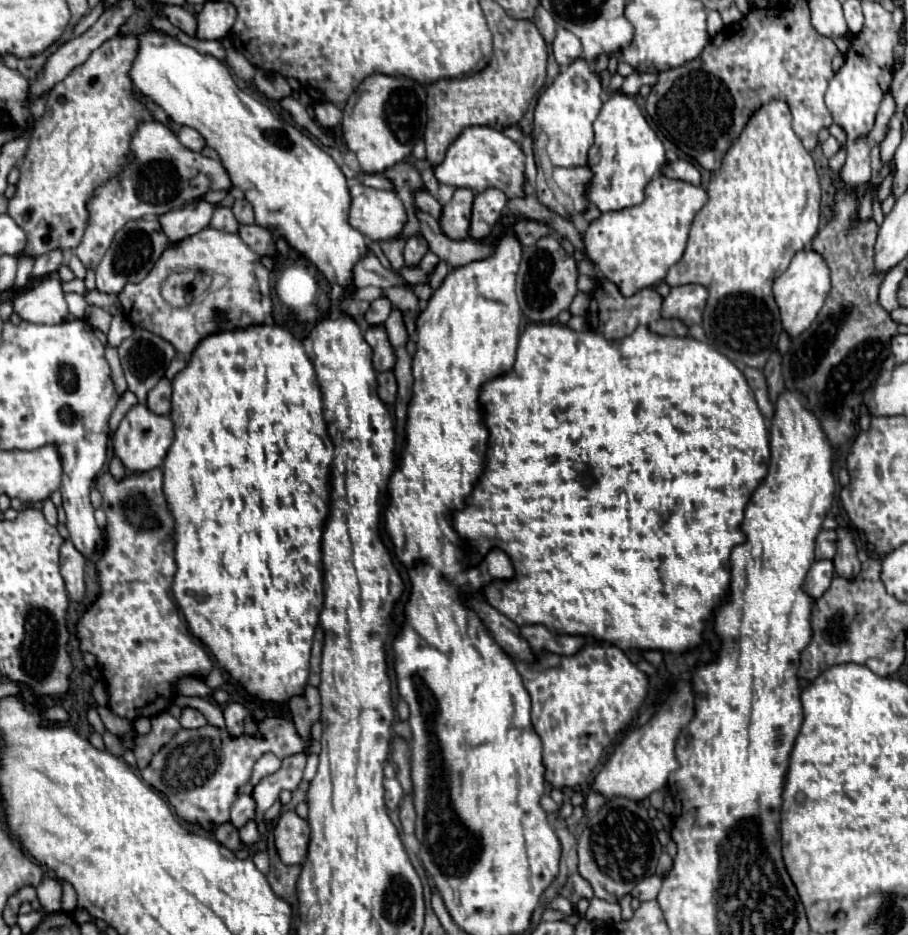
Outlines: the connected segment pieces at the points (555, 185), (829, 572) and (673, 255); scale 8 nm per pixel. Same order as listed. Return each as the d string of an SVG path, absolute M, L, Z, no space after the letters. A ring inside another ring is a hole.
M578 57L572 65L562 69L554 83L540 95L534 111L532 135L536 139L534 157L538 165L536 193L544 205L562 217L582 213L588 205L584 191L592 173L586 167L586 155L594 143L592 123L602 107L600 95L602 81L594 71L594 63L586 63L586 59Z
M816 561L816 563L812 563L812 567L804 579L804 591L812 599L820 599L824 595L826 587L830 587L832 577L834 577L832 561Z
M658 175L646 185L646 197L640 205L602 213L588 225L582 235L586 255L606 279L618 285L622 295L632 297L636 291L664 281L668 269L682 259L692 219L706 201L708 195L702 187Z

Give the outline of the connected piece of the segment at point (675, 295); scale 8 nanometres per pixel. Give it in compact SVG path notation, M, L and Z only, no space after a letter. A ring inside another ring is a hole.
M688 283L688 285L678 285L670 289L668 297L664 299L662 305L662 317L676 317L688 327L700 325L702 323L702 311L708 301L708 291L706 287L698 283Z

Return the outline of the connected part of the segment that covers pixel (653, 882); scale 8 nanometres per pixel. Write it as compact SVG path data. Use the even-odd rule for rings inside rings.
M650 875L650 877L646 877L642 883L638 883L638 887L634 887L632 897L640 899L640 901L656 899L656 895L658 895L658 891L660 891L660 885L662 885L662 879L660 879L658 875Z

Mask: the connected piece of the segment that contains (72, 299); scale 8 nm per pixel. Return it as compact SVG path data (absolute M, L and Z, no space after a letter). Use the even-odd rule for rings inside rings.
M69 293L65 295L65 300L71 315L73 315L76 319L84 317L87 303L82 295Z

